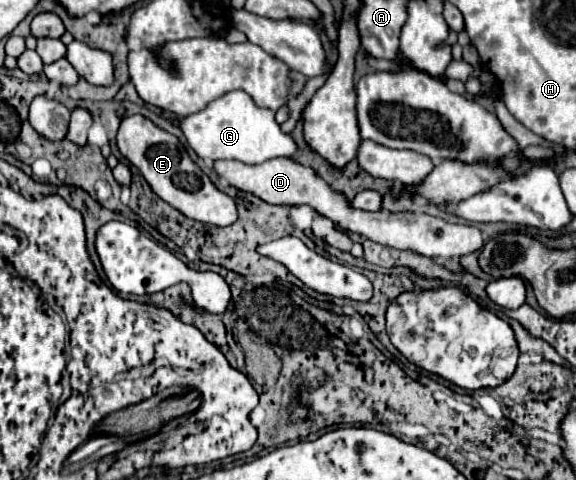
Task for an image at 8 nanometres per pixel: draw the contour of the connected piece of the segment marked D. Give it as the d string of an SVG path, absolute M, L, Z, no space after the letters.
M287 157L269 159L261 165L245 165L241 161L217 161L215 171L219 177L227 179L231 187L239 191L247 191L257 195L259 199L273 203L273 205L297 205L297 203L309 203L315 207L321 215L335 221L337 227L349 233L359 233L365 239L371 239L381 245L389 245L395 249L409 249L425 257L461 257L467 253L473 253L483 247L483 235L477 227L469 225L457 225L447 223L445 219L431 217L425 213L389 213L389 211L359 211L351 209L347 199L335 191L329 189L329 185L315 175L313 169L299 165Z

